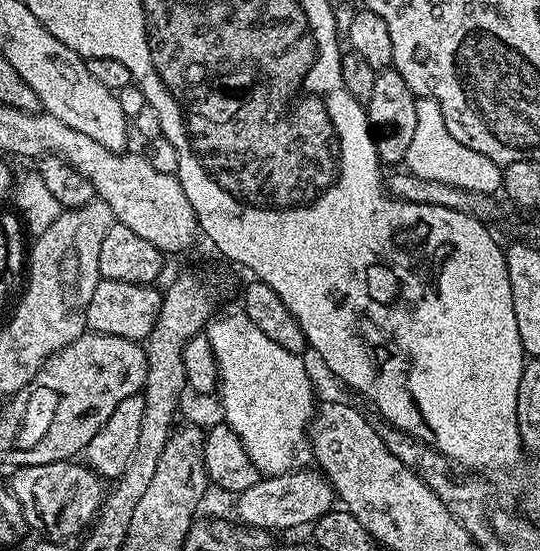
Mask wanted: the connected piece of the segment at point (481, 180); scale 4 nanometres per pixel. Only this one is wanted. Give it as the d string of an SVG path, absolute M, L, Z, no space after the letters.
M417 98L415 133L411 139L411 145L403 155L403 162L405 162L404 169L408 173L419 176L423 180L439 180L439 184L451 184L455 188L488 196L496 195L501 190L502 167L498 166L495 160L483 156L483 152L474 152L472 148L467 148L467 144L459 144L459 140L455 140L455 136L451 136L451 132L447 132L447 124L443 124L443 114L434 98Z

